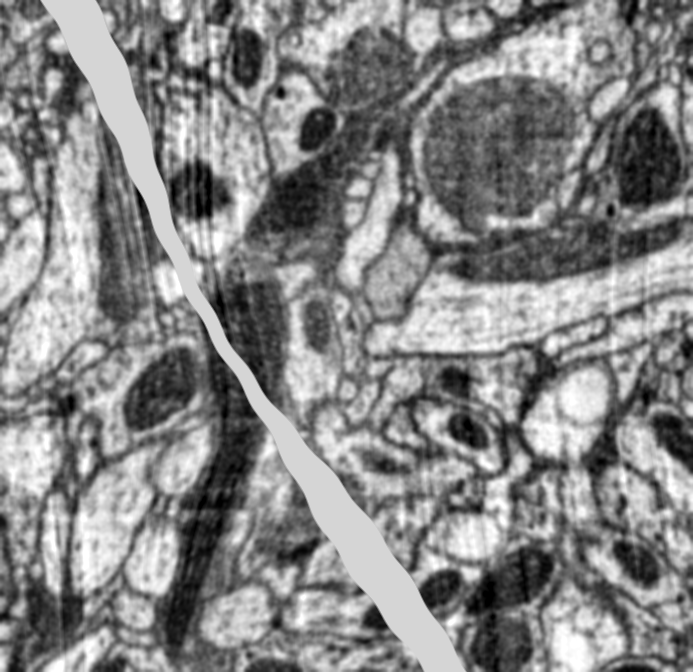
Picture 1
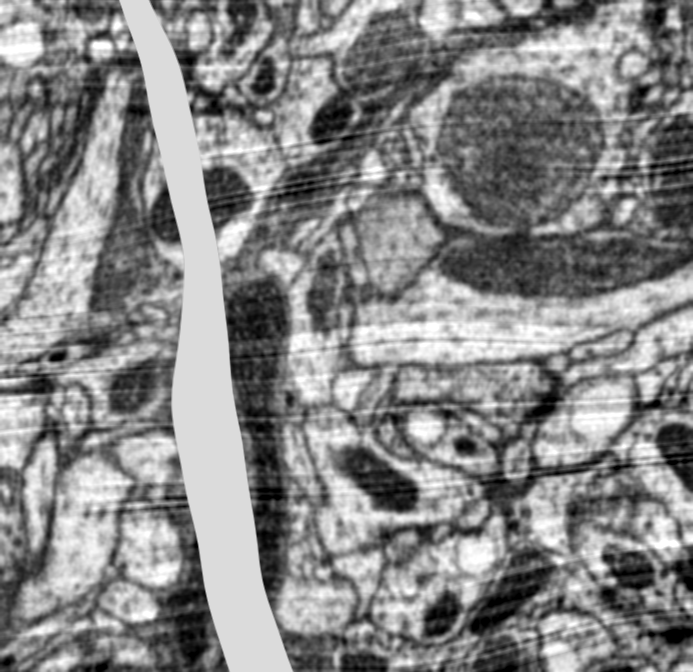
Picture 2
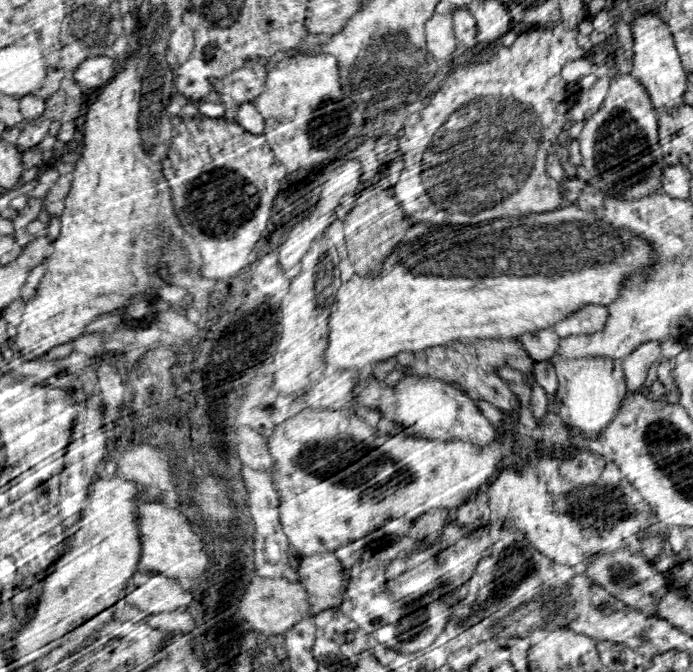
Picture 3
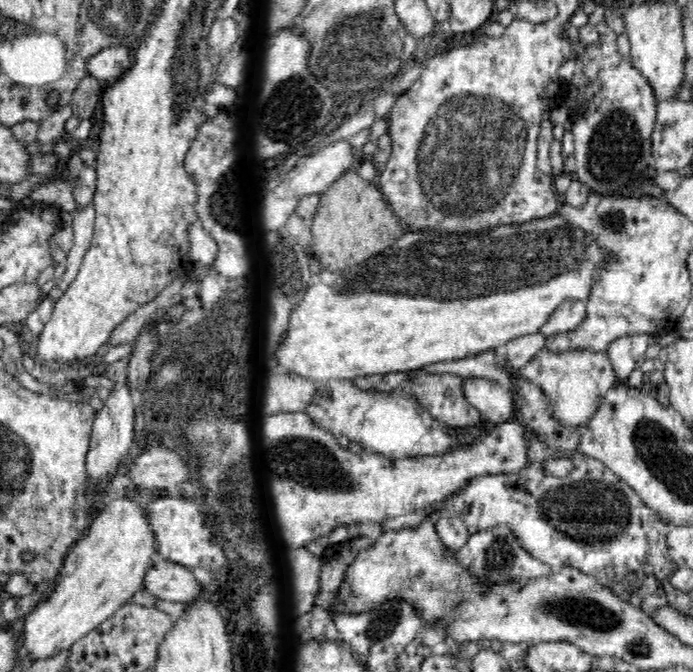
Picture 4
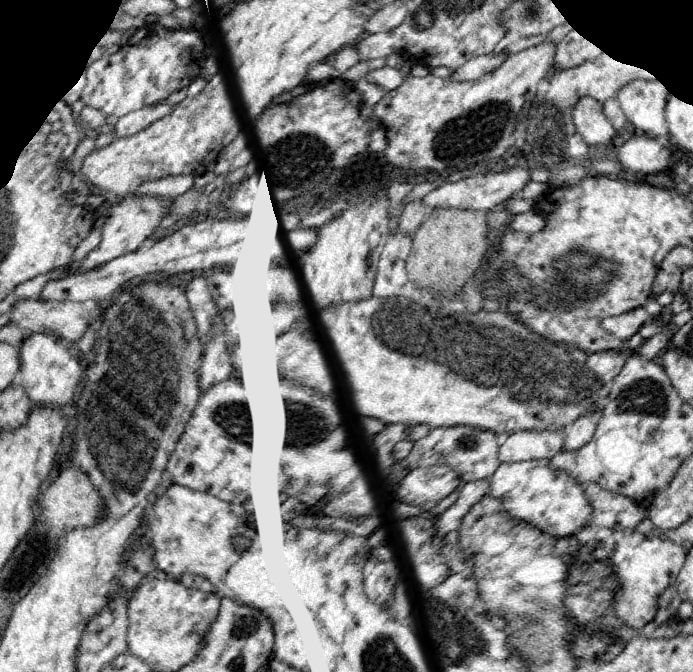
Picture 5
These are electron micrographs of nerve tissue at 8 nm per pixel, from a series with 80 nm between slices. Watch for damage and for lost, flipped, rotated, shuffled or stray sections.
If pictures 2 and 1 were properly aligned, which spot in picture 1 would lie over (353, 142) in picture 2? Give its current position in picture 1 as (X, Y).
(344, 153)

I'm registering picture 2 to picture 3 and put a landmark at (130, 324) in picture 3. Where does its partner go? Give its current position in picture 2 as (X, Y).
(98, 338)

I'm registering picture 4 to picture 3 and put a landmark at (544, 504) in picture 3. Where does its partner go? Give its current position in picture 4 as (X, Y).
(525, 509)

